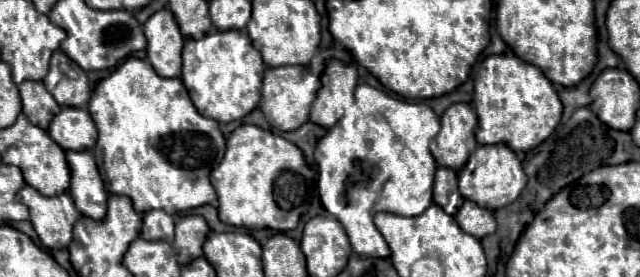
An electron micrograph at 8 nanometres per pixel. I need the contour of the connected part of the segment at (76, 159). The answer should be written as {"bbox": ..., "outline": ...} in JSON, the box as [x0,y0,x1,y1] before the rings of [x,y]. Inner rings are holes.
{"bbox":[67,150,107,218],"outline":[[[69,150],[67,162],[71,168],[69,194],[77,210],[89,218],[103,218],[107,210],[107,192],[93,154],[89,150]]]}

